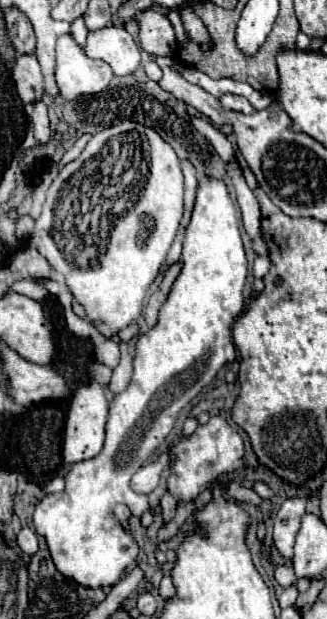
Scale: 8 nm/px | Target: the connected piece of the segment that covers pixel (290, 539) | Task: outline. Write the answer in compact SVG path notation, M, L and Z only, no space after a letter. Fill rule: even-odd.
M290 497L282 503L274 519L274 545L286 559L292 559L292 547L304 511L306 511L306 497Z

